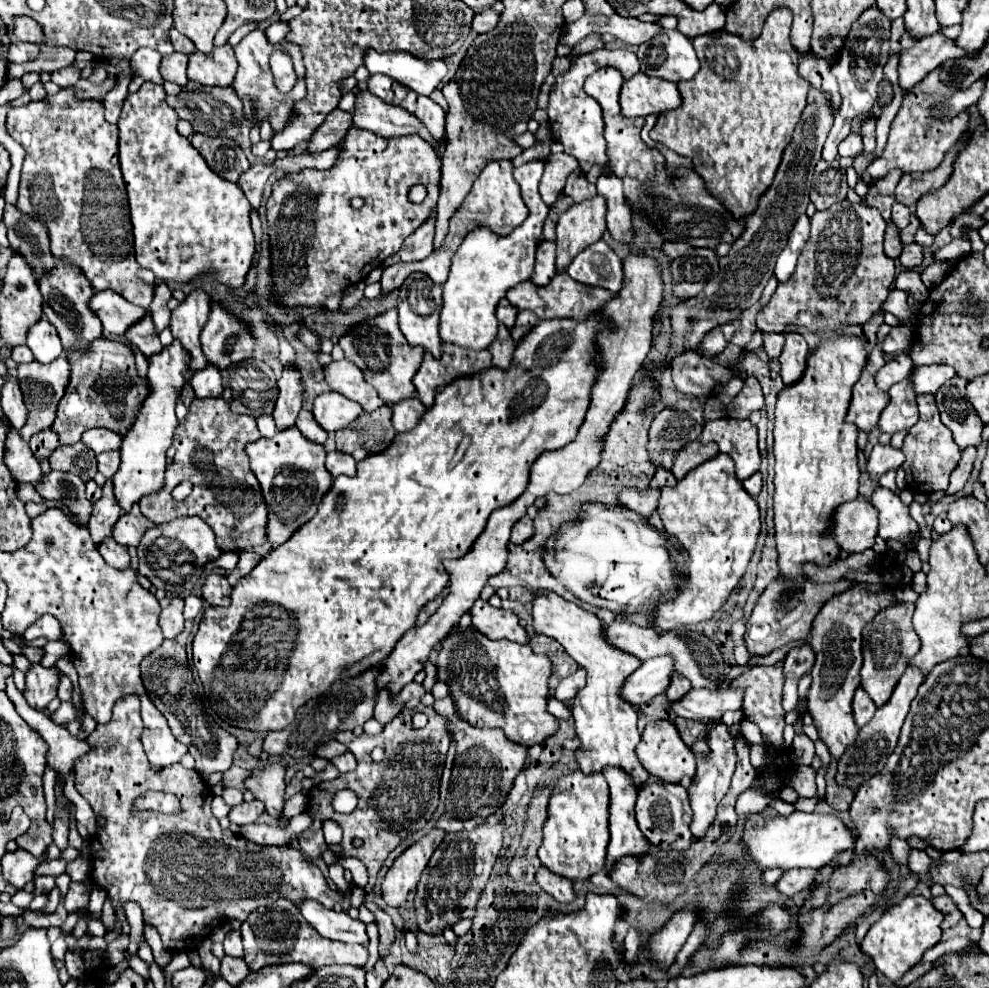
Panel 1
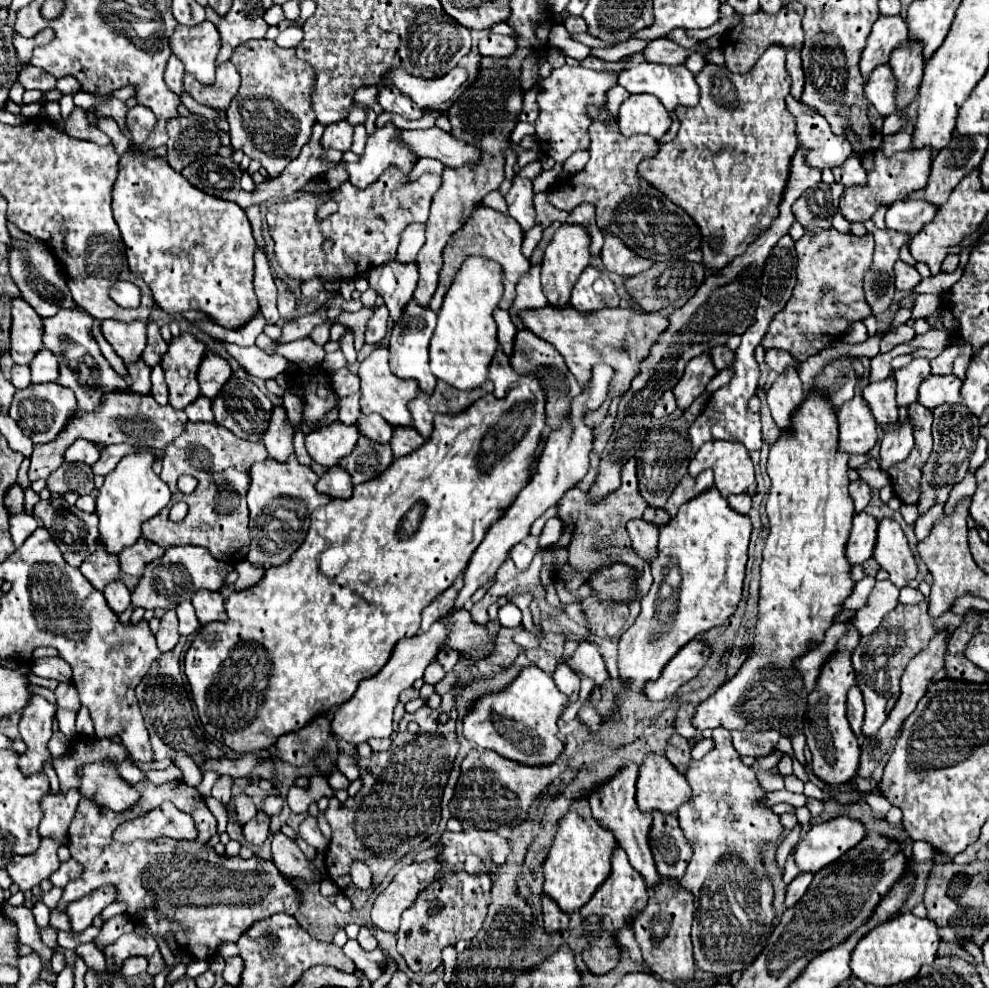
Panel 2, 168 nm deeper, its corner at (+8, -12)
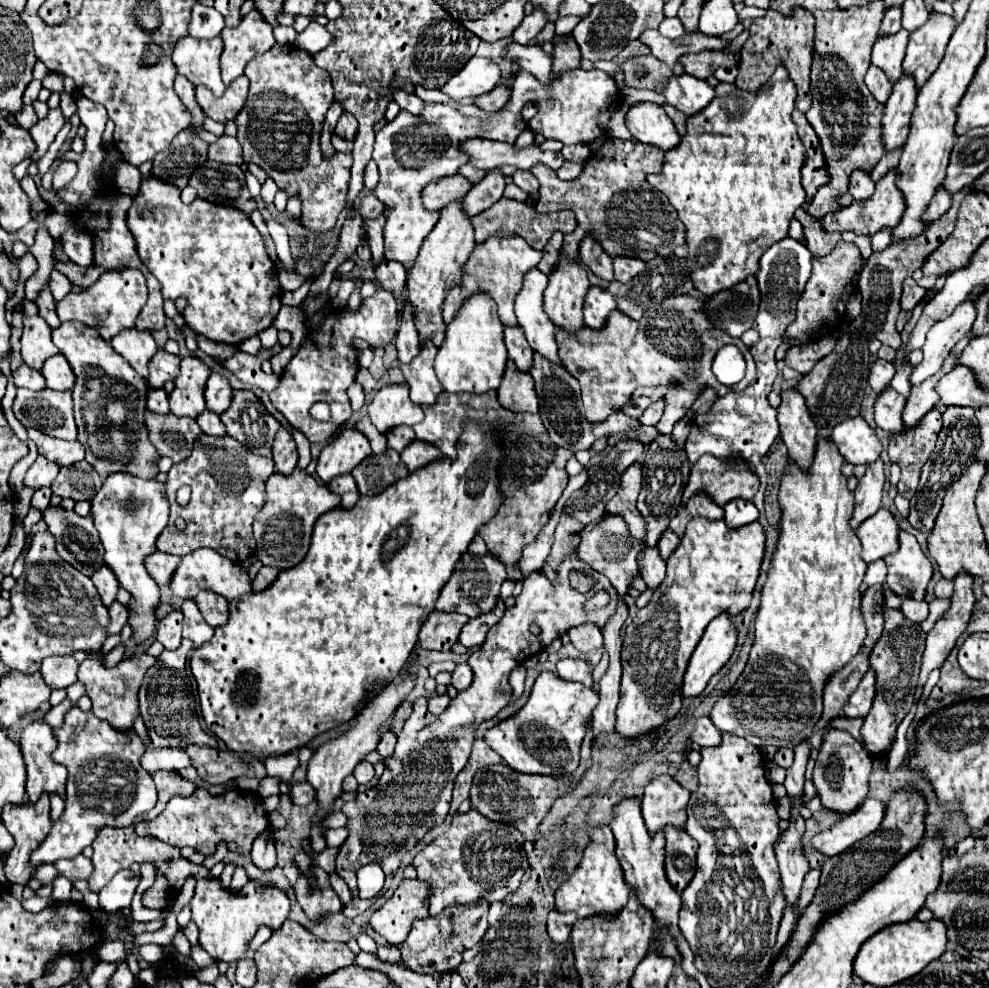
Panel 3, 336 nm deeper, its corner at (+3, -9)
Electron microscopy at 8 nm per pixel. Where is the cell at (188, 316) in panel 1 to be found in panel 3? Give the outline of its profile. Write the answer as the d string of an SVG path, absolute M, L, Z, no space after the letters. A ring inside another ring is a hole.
M197 356L181 358L181 372L173 380L175 388L169 394L171 414L197 418L205 410L205 382L209 378L209 366Z

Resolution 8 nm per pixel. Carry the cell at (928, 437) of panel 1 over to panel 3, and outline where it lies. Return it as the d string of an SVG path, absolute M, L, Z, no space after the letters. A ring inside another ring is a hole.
M933 408L915 430L909 430L895 442L889 442L889 458L891 462L899 464L901 468L901 482L899 482L899 494L903 498L913 498L919 482L921 466L931 456L937 434L941 430L941 412Z

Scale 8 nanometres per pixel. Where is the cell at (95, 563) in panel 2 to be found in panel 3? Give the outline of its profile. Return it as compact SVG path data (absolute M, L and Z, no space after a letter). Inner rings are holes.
M103 564L103 566L91 576L91 580L93 580L93 584L95 584L95 588L97 588L97 592L99 592L101 600L103 600L103 604L109 606L109 604L115 600L117 590L119 590L119 580L111 574L111 568L109 568L107 564Z

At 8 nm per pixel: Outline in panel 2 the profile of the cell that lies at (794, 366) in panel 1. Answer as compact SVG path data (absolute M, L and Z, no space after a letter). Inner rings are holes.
M786 369L784 375L778 375L774 385L766 393L768 409L770 409L778 429L782 429L782 431L790 429L790 417L802 405L804 397L806 395L804 395L802 383L798 379L798 371Z

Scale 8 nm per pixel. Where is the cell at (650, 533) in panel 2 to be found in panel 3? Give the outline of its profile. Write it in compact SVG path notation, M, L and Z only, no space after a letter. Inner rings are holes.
M643 546L643 554L639 556L639 572L651 590L663 582L665 560L661 558L659 548L651 550L651 546Z

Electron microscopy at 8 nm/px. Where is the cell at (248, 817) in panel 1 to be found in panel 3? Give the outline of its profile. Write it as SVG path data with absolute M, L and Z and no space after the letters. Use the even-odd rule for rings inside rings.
M255 838L251 856L253 856L253 862L261 870L271 870L275 866L275 858L277 858L277 850L275 850L275 844L271 842L271 838Z

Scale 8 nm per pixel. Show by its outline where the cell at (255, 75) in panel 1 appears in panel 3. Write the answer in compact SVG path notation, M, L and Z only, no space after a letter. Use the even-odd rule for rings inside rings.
M275 44L267 54L253 58L245 66L245 76L251 80L251 86L243 112L235 116L243 160L261 166L289 196L299 194L303 202L301 220L305 226L315 232L333 228L347 198L353 158L351 154L337 152L327 160L319 150L319 132L325 112L333 102L329 74L317 68L305 50L291 44Z

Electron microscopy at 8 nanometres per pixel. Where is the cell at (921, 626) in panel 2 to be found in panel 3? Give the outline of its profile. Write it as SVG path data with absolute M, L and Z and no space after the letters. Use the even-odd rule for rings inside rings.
M885 608L883 618L885 618L883 634L879 642L875 644L875 650L871 650L871 668L875 670L875 678L877 678L877 694L865 718L865 724L861 728L865 748L875 758L889 750L899 722L905 718L905 714L913 706L913 696L915 696L919 666L921 666L921 654L925 650L925 632L921 630L919 622L909 620L897 608Z

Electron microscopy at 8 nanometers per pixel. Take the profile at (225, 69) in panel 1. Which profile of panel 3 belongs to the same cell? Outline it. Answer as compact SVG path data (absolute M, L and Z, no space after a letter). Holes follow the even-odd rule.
M239 76L235 78L235 82L231 82L231 86L225 88L225 94L221 98L215 98L211 90L207 90L205 86L197 86L195 94L197 94L199 106L209 118L217 122L225 122L225 120L233 120L235 114L243 108L247 90L249 90L249 78Z

